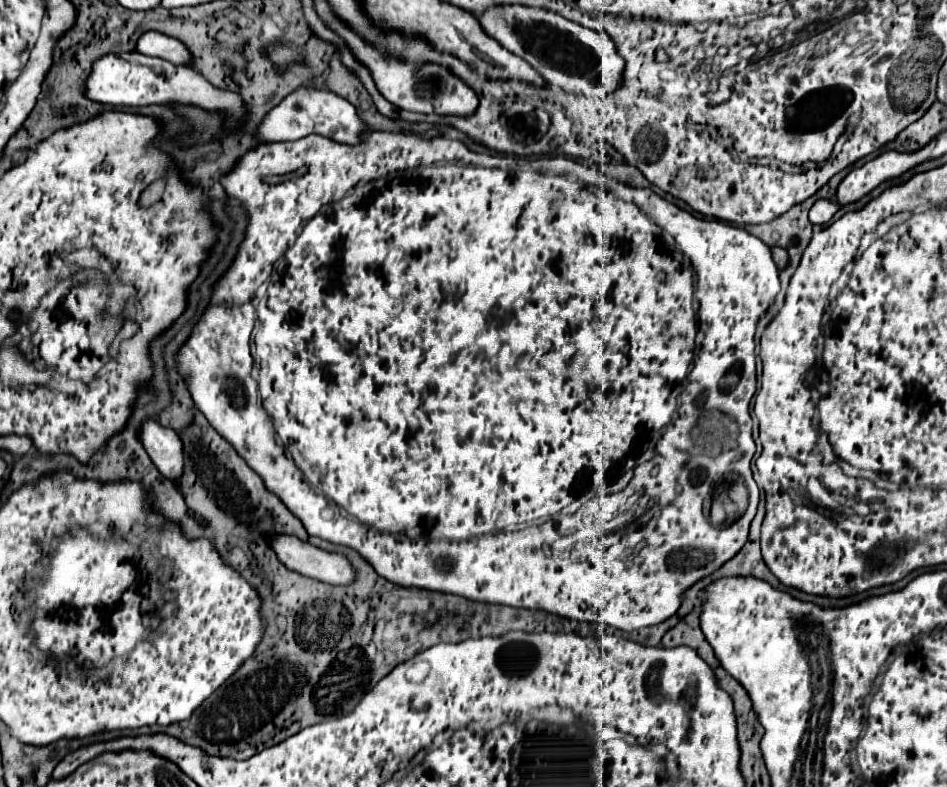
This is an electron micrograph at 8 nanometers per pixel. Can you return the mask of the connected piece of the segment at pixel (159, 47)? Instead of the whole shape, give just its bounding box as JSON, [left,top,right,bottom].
[136,32,190,66]

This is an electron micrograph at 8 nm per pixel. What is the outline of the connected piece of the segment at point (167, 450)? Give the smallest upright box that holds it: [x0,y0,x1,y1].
[140,418,184,480]

